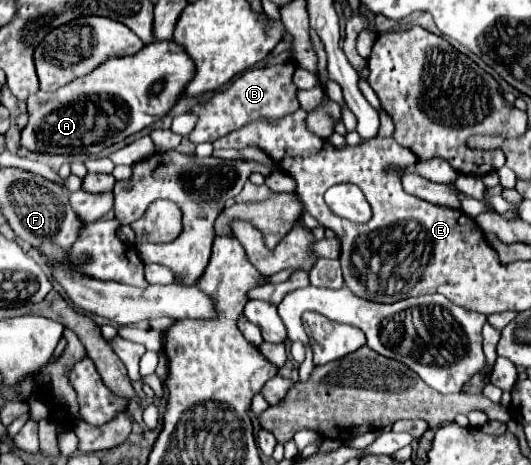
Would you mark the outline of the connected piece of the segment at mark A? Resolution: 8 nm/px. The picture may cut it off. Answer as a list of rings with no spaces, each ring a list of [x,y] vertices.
[[[159,41],[145,45],[139,53],[129,57],[117,57],[101,63],[97,71],[81,79],[73,79],[57,91],[39,91],[27,99],[29,123],[21,131],[21,145],[37,153],[53,155],[99,155],[103,149],[125,141],[127,137],[151,127],[155,121],[163,119],[169,109],[177,103],[183,87],[193,79],[193,61],[183,47],[171,41]]]

